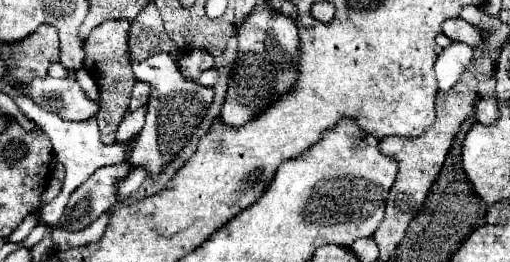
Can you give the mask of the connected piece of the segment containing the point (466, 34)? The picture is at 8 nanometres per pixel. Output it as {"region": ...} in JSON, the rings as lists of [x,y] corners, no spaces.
{"region":[[[448,19],[442,25],[444,35],[448,35],[452,41],[462,41],[468,43],[472,49],[476,49],[478,53],[486,53],[492,55],[492,51],[486,47],[486,39],[480,35],[480,31],[476,27],[472,27],[470,23],[466,23],[464,19]]]}

